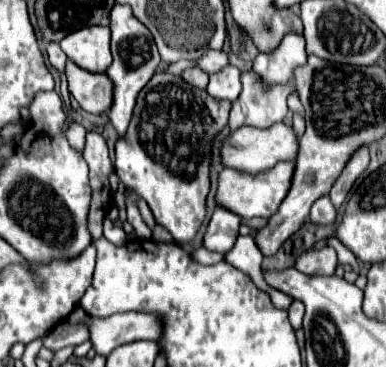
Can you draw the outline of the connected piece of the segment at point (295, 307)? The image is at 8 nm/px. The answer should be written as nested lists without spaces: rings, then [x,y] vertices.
[[[294,299],[288,308],[288,318],[294,330],[302,329],[304,314],[304,304],[301,301]]]

